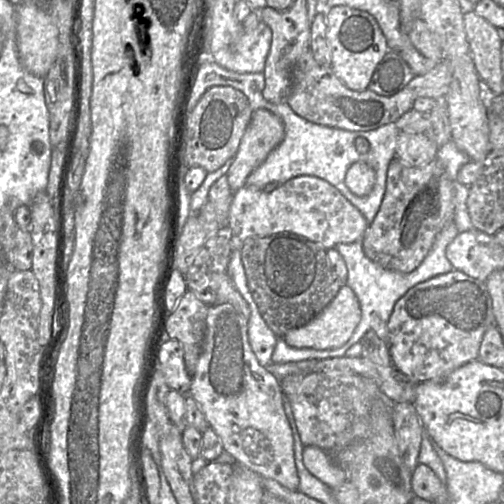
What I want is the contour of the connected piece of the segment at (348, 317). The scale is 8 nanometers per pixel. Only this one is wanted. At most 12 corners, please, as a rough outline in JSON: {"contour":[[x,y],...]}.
{"contour":[[341,286],[307,324],[283,339],[293,348],[343,346],[361,320],[354,292]]}

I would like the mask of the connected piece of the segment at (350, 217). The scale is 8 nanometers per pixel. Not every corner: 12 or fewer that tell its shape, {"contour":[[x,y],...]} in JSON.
{"contour":[[301,175],[235,191],[234,241],[290,232],[328,250],[369,223],[329,182]]}

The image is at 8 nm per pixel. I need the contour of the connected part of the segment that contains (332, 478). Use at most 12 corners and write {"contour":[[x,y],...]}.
{"contour":[[304,446],[303,463],[331,488],[346,473],[317,446]]}

